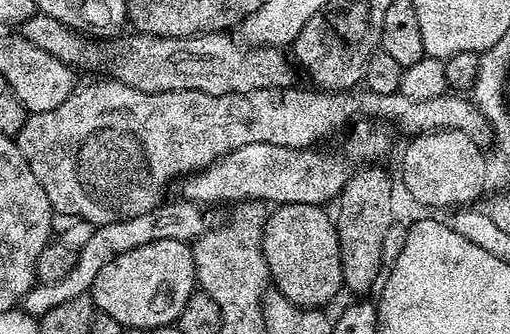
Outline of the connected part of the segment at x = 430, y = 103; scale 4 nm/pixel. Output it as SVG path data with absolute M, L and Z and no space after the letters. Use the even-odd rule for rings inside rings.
M100 80L103 80L100 84L91 84L88 88L76 87L65 98L65 102L57 106L57 110L30 113L17 137L21 154L25 154L29 170L33 170L37 182L41 182L52 209L58 215L60 212L63 216L80 216L88 220L91 226L149 214L164 203L166 196L163 195L171 180L178 181L193 172L200 172L241 146L249 146L252 142L269 142L269 146L309 148L343 127L346 129L360 118L386 122L391 126L397 124L406 134L457 130L481 146L490 145L493 140L491 125L477 105L463 94L448 94L441 98L429 98L425 102L413 102L398 94L373 94L366 90L325 92L292 86L214 96L200 92L142 92L125 86L120 80Z

